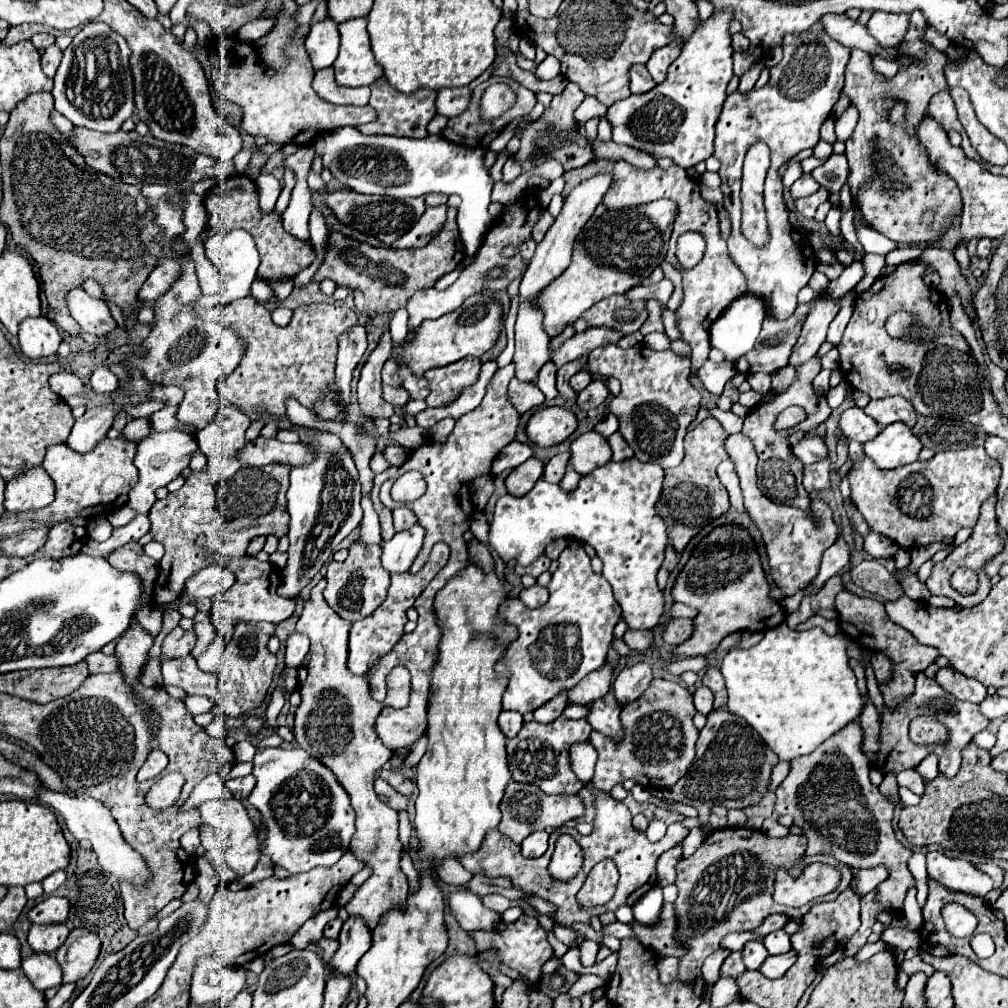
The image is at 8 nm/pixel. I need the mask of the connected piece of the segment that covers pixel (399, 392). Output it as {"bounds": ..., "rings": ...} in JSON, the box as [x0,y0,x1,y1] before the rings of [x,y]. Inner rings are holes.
{"bounds":[383,387,411,409],"rings":[[[383,387],[383,399],[389,401],[391,405],[395,405],[397,409],[403,407],[403,403],[407,403],[411,397],[409,397],[409,391],[403,389],[403,387]]]}

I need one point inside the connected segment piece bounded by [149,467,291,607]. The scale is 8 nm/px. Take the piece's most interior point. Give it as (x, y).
(223, 508)

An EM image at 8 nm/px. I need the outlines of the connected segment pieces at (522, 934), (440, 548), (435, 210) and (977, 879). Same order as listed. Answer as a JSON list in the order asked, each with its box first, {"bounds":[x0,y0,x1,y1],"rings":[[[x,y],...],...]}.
[{"bounds":[471,915,551,983],"rings":[[[521,915],[515,923],[509,923],[509,925],[503,923],[499,931],[471,933],[471,937],[475,939],[479,951],[495,947],[499,951],[499,959],[511,969],[517,969],[529,983],[535,983],[535,977],[541,979],[541,967],[547,959],[551,959],[551,945],[547,941],[547,935],[543,933],[543,927],[539,925],[539,921],[529,915]]]},{"bounds":[347,543,449,675],"rings":[[[437,543],[429,555],[429,561],[425,563],[425,567],[413,575],[407,572],[407,575],[393,575],[389,587],[389,595],[383,601],[381,607],[377,607],[369,617],[353,623],[351,633],[349,633],[349,661],[347,667],[353,675],[365,675],[383,655],[387,655],[393,645],[401,639],[403,635],[403,627],[407,623],[407,609],[413,607],[415,597],[429,585],[429,581],[433,579],[433,575],[447,563],[449,559],[449,545],[445,543]]]},{"bounds":[391,205,447,249],"rings":[[[447,205],[427,207],[425,215],[415,223],[415,227],[401,239],[397,239],[391,247],[405,247],[405,249],[423,247],[425,243],[429,243],[429,239],[433,239],[441,231],[445,219],[447,219]]]},{"bounds":[926,851,991,897],"rings":[[[939,851],[926,854],[927,873],[945,887],[983,897],[991,889],[991,877],[965,859],[951,859]]]}]

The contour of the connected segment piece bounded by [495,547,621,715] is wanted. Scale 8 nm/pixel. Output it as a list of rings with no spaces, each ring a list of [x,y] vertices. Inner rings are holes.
[[[567,547],[559,555],[559,569],[553,573],[549,589],[549,601],[541,609],[529,609],[521,605],[517,597],[507,597],[499,607],[499,617],[517,627],[517,639],[509,643],[501,661],[495,665],[495,671],[503,675],[509,673],[509,683],[503,695],[503,711],[519,711],[521,715],[541,707],[553,699],[561,689],[573,689],[587,673],[599,667],[599,661],[605,661],[609,643],[613,639],[613,627],[621,617],[619,605],[613,597],[611,585],[607,579],[591,569],[591,559],[583,547]]]

